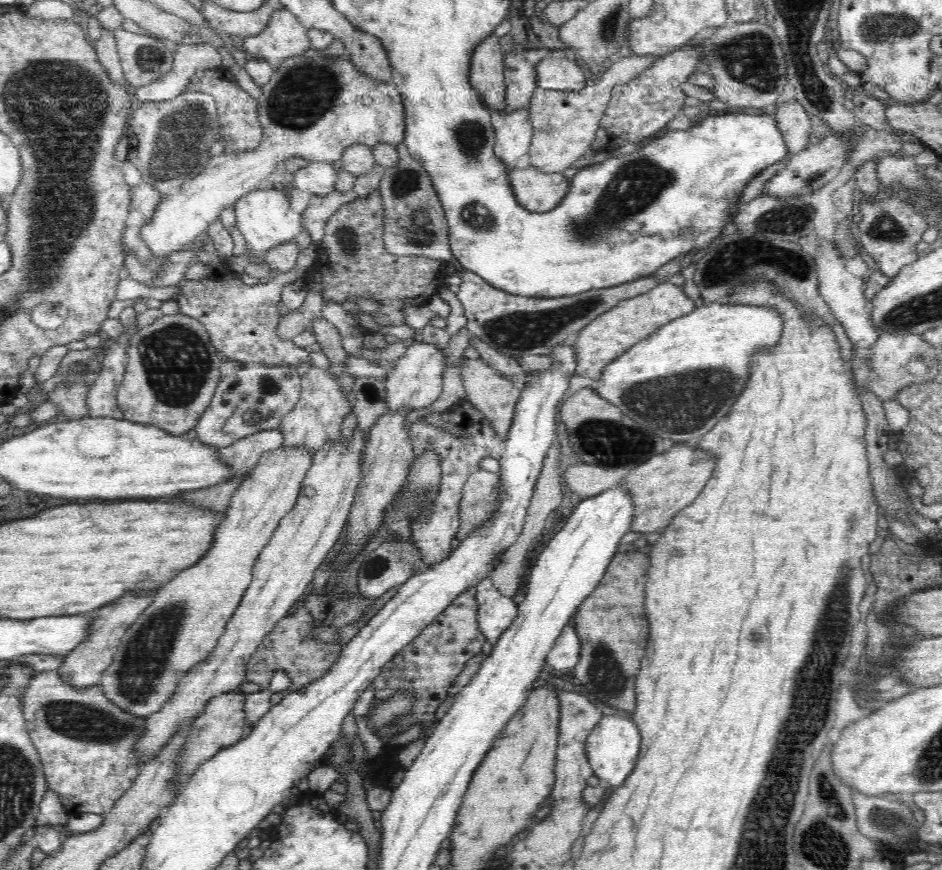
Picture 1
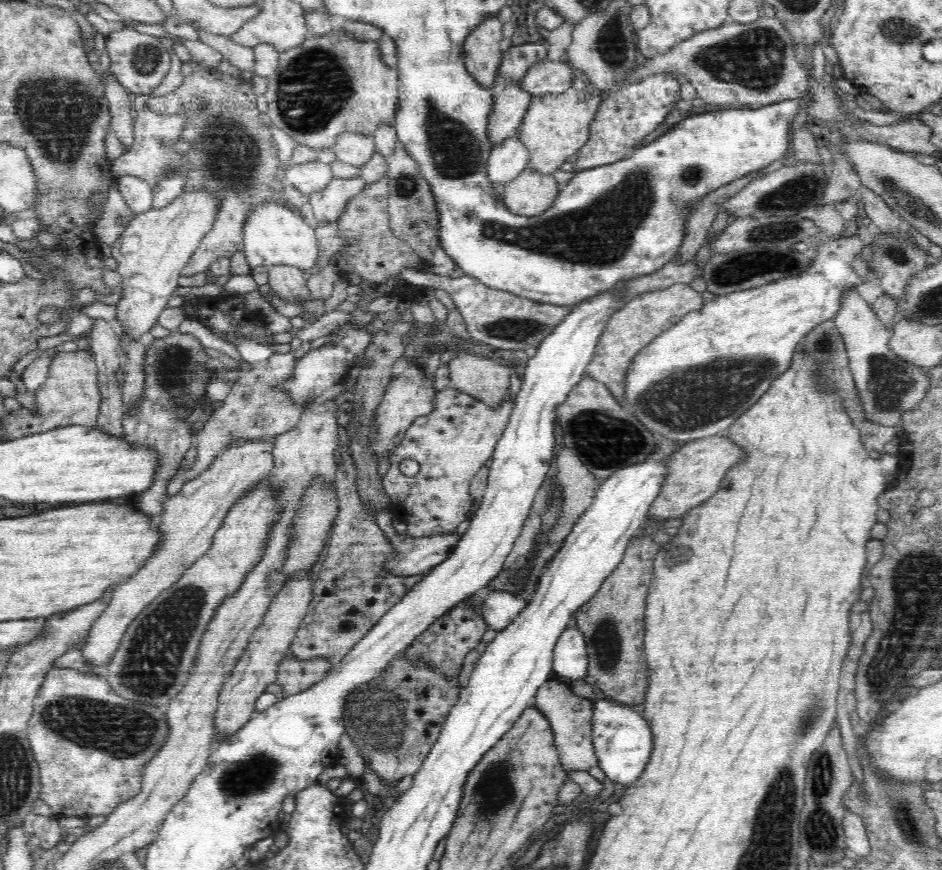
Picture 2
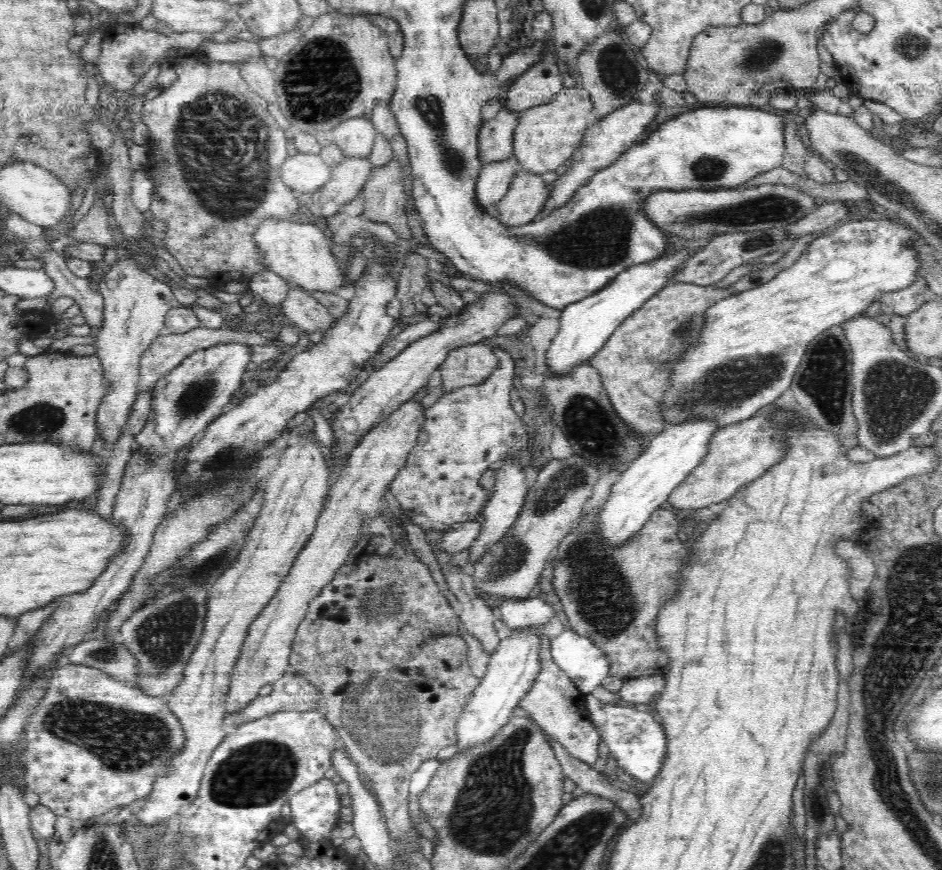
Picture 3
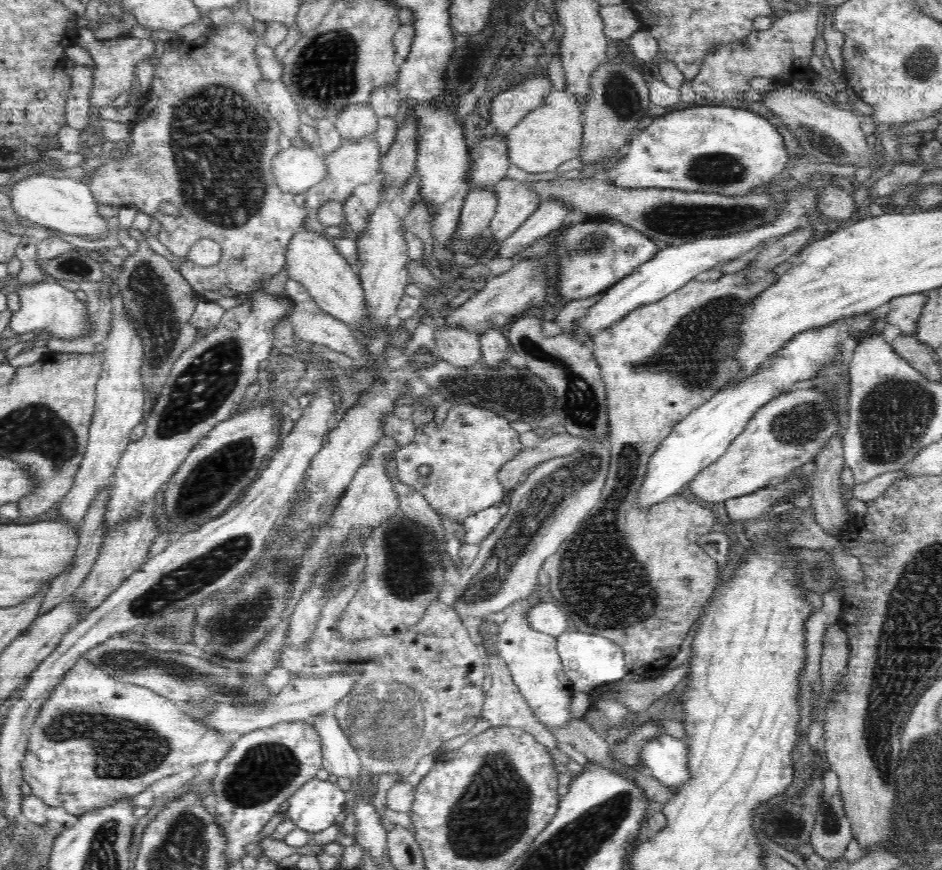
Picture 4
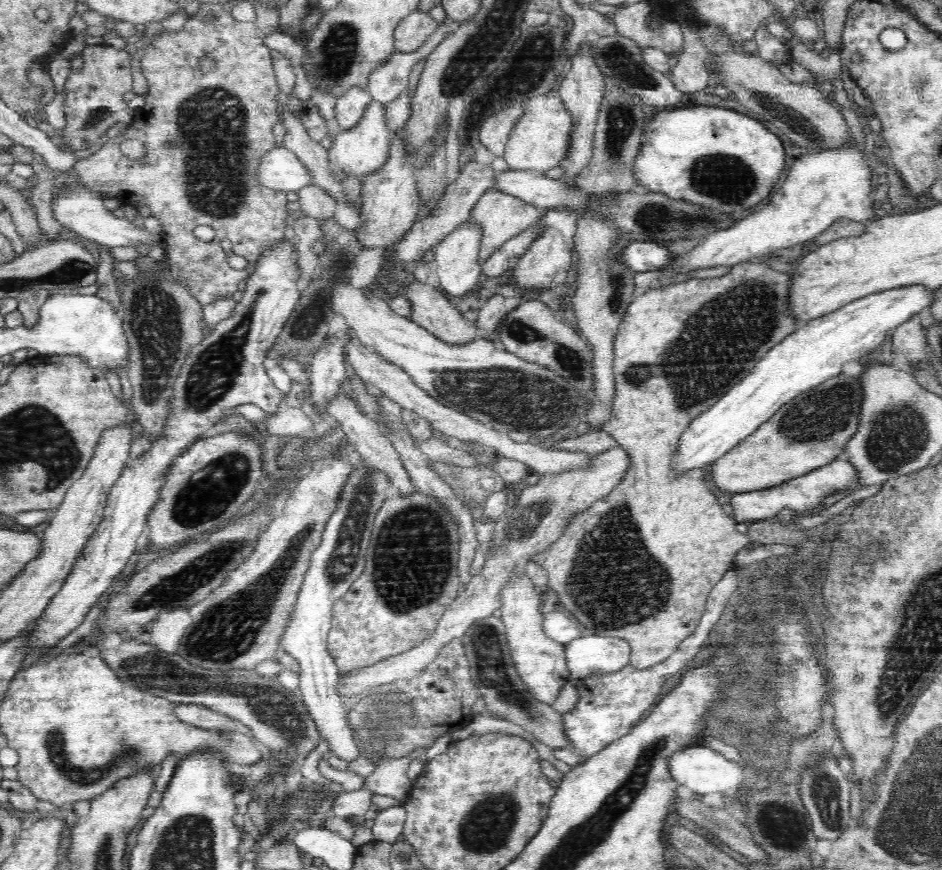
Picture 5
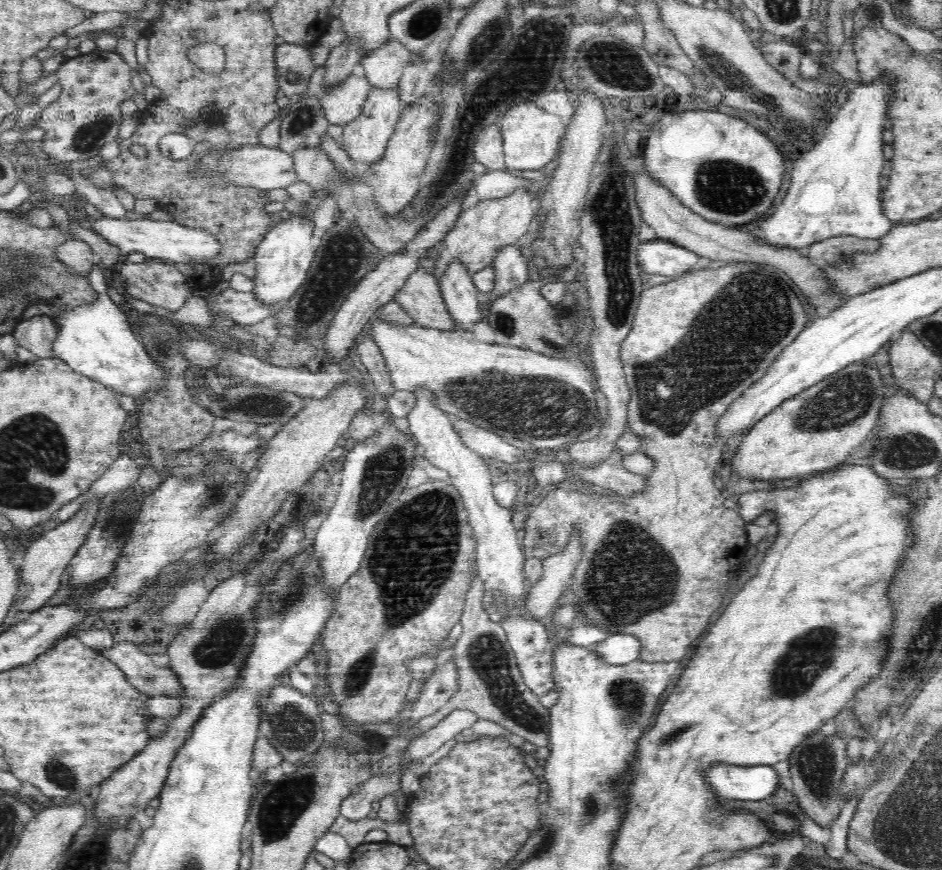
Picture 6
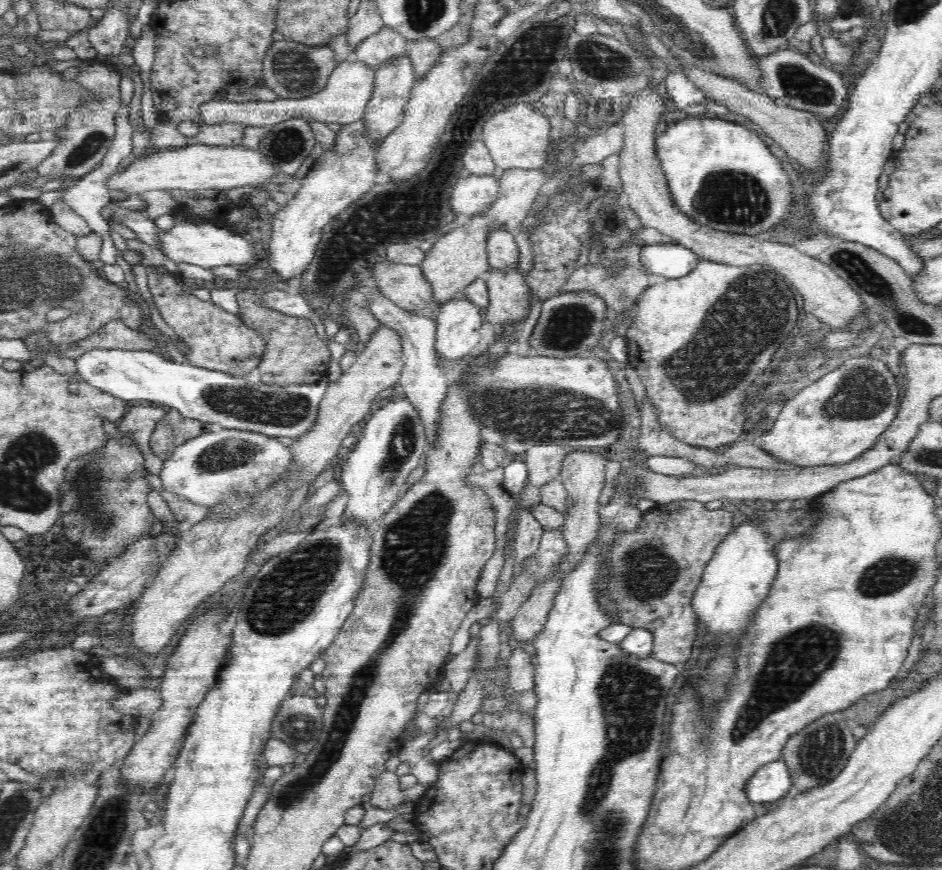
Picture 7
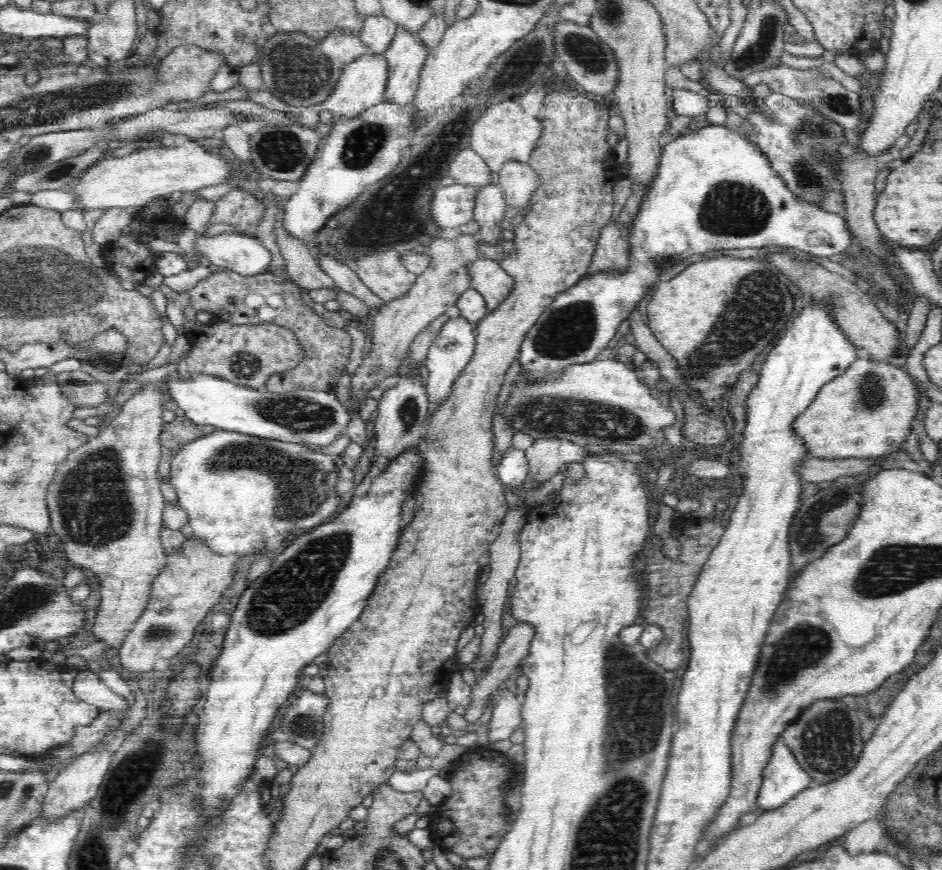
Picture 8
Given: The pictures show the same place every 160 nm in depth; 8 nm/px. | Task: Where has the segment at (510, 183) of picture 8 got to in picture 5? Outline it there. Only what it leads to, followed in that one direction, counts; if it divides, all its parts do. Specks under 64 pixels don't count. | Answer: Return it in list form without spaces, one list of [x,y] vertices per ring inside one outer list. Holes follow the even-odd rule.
[[[490,188],[480,197],[469,214],[469,218],[479,226],[482,233],[478,263],[486,261],[504,242],[510,241],[516,234],[524,232],[528,226],[538,220],[538,210],[534,205],[524,202],[521,198],[510,196],[501,190]]]

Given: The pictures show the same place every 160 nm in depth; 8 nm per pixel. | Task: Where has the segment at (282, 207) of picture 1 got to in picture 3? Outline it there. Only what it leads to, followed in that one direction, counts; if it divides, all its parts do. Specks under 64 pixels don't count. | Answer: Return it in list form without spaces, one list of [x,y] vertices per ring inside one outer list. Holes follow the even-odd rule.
[[[266,218],[257,230],[254,230],[254,243],[263,252],[261,264],[269,271],[276,272],[281,278],[304,291],[335,294],[348,284],[343,266],[332,253],[330,235],[321,222],[303,222],[302,220],[282,220]]]

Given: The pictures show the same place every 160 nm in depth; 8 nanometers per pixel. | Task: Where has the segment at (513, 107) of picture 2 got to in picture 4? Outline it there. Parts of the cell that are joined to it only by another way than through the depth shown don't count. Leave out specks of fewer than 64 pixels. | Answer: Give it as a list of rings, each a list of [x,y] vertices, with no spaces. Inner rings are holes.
[[[494,130],[494,135],[485,137],[469,154],[472,160],[468,182],[471,186],[492,188],[506,177],[511,166],[508,156],[507,141]]]

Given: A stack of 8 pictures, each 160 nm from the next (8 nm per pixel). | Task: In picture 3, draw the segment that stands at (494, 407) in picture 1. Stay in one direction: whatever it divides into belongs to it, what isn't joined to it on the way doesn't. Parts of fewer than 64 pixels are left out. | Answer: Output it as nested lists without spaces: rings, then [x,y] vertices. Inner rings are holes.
[[[483,340],[474,346],[452,349],[444,363],[439,365],[443,392],[448,394],[454,389],[485,381],[499,363],[493,353],[493,346],[489,340]]]

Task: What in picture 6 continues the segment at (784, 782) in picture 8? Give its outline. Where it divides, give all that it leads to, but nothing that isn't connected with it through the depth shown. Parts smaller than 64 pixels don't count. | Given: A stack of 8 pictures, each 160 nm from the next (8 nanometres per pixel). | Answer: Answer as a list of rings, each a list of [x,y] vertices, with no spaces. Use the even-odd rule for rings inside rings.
[[[717,762],[705,771],[707,782],[722,798],[765,800],[779,788],[779,776],[770,765],[738,767]]]

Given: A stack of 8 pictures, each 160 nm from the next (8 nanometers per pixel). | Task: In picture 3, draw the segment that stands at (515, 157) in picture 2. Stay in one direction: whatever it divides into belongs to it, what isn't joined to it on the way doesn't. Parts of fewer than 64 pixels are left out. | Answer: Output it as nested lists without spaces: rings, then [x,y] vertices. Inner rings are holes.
[[[515,158],[498,160],[483,166],[476,183],[477,205],[484,211],[494,212],[496,205],[508,192],[513,176],[520,170],[520,164]]]

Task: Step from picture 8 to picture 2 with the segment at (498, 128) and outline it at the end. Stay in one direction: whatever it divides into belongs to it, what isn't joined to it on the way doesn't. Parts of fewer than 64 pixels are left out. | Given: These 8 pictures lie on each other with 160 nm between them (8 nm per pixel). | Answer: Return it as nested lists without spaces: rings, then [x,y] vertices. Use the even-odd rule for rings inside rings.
[[[570,86],[560,94],[544,94],[533,98],[516,134],[528,149],[529,168],[540,174],[552,174],[569,156],[576,154],[588,140],[590,123],[605,95],[593,86],[580,91]]]

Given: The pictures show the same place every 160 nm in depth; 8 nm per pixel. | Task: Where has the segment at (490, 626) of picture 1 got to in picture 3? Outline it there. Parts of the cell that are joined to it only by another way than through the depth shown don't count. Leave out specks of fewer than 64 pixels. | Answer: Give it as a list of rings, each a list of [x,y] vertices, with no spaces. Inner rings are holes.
[[[506,598],[506,600],[497,607],[497,617],[510,628],[526,628],[526,626],[544,626],[552,622],[554,618],[554,608],[542,598],[524,599]]]

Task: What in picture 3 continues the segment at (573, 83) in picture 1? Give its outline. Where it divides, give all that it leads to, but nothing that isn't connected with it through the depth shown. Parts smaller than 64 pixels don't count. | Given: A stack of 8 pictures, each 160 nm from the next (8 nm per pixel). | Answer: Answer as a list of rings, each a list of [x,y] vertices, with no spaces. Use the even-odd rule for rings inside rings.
[[[553,57],[540,61],[512,82],[505,97],[505,106],[521,113],[533,106],[546,104],[564,88],[563,73]]]

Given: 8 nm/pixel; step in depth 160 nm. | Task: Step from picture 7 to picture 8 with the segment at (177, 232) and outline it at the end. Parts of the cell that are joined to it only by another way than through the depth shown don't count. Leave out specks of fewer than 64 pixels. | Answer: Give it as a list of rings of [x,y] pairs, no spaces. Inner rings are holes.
[[[221,233],[208,237],[196,236],[194,250],[199,250],[210,263],[236,272],[244,277],[268,273],[272,253],[256,237],[238,233]]]

